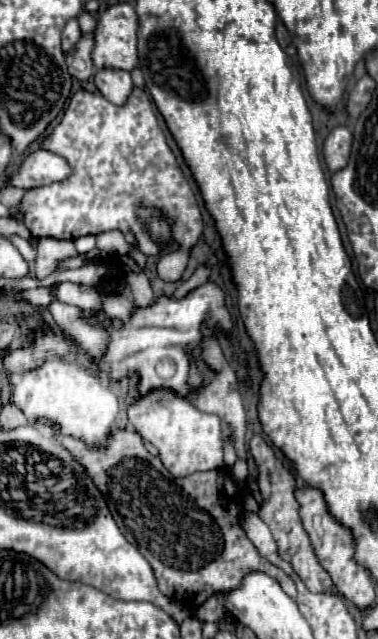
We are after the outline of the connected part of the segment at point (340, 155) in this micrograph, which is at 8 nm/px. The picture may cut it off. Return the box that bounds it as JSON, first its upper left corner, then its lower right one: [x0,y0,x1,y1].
[323,127,353,171]

